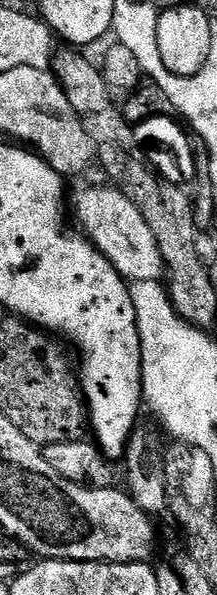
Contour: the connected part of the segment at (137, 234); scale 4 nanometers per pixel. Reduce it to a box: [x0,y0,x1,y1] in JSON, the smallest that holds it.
[77,186,166,282]

